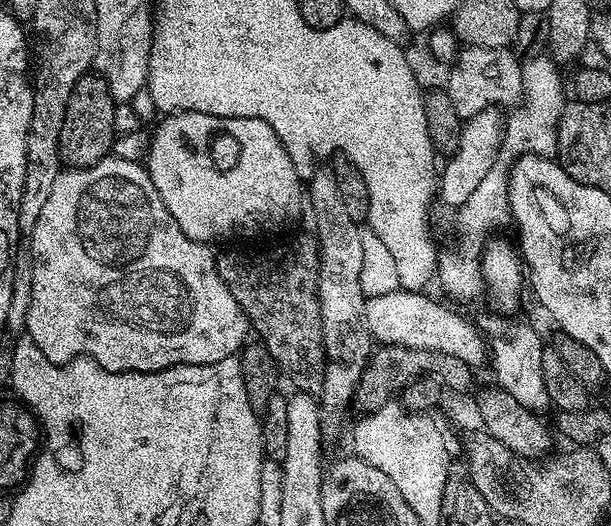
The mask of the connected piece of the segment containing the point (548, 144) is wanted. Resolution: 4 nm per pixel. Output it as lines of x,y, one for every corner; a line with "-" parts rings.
536,56
528,61
525,59
522,64
522,86
524,92
522,103
515,109
516,120
507,121
500,149
487,175
475,187
470,198
455,209
456,240
450,241
448,249
439,253
438,284
444,287
449,301
464,300
474,295
480,287
478,263
482,258
482,243
479,236
494,227
503,216
509,215
508,183
517,161
523,156
556,156
556,125
560,123
560,114
566,104
564,80
560,77
559,66
548,56

